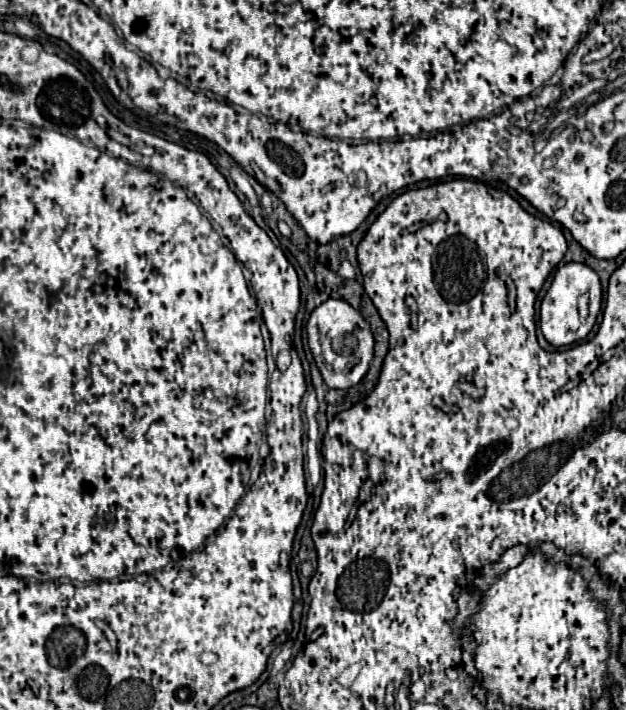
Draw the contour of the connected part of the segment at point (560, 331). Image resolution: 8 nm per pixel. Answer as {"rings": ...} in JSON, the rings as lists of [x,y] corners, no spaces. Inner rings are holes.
{"rings":[[[568,262],[556,269],[554,279],[550,288],[545,295],[540,307],[540,330],[544,334],[544,338],[554,346],[554,348],[562,348],[568,344],[574,344],[578,340],[584,340],[592,326],[596,322],[596,318],[601,311],[602,306],[602,286],[598,274],[592,268],[588,268],[586,264]],[[588,294],[588,304],[586,304],[586,314],[588,314],[585,322],[582,322],[578,314],[578,300],[580,296]]]}

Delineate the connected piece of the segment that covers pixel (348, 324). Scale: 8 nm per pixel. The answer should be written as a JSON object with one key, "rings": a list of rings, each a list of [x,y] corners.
{"rings":[[[332,298],[322,302],[310,314],[306,330],[316,366],[320,368],[322,378],[330,388],[342,388],[342,390],[352,388],[366,376],[370,368],[370,360],[374,356],[374,336],[370,324],[348,302],[332,300]]]}

